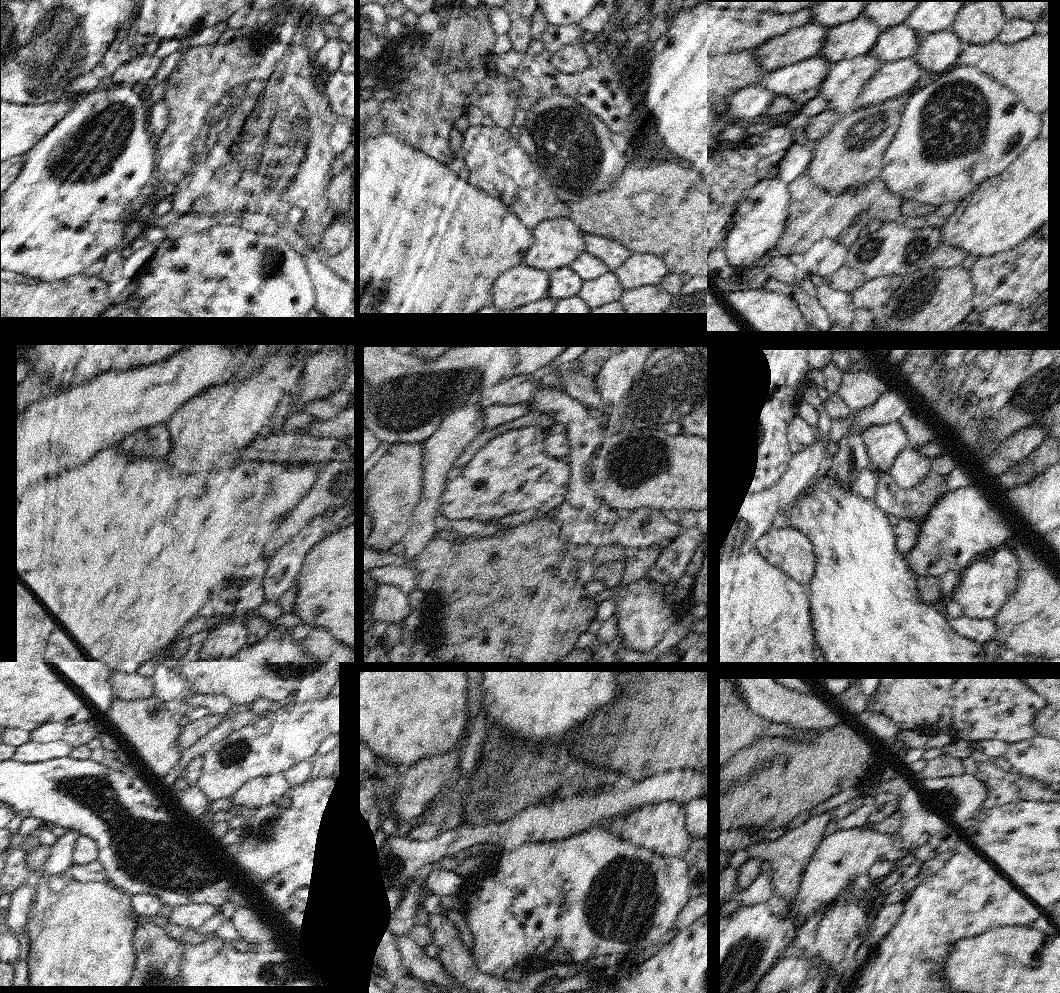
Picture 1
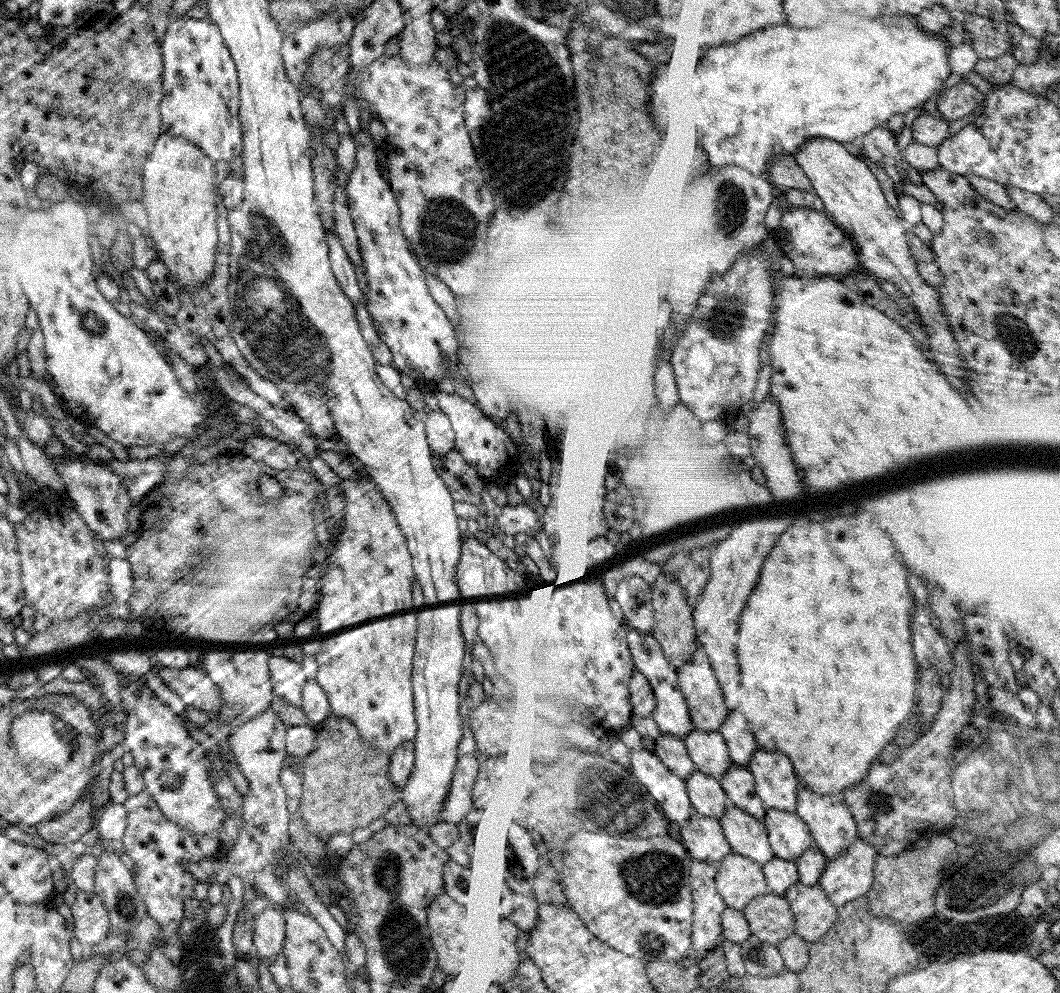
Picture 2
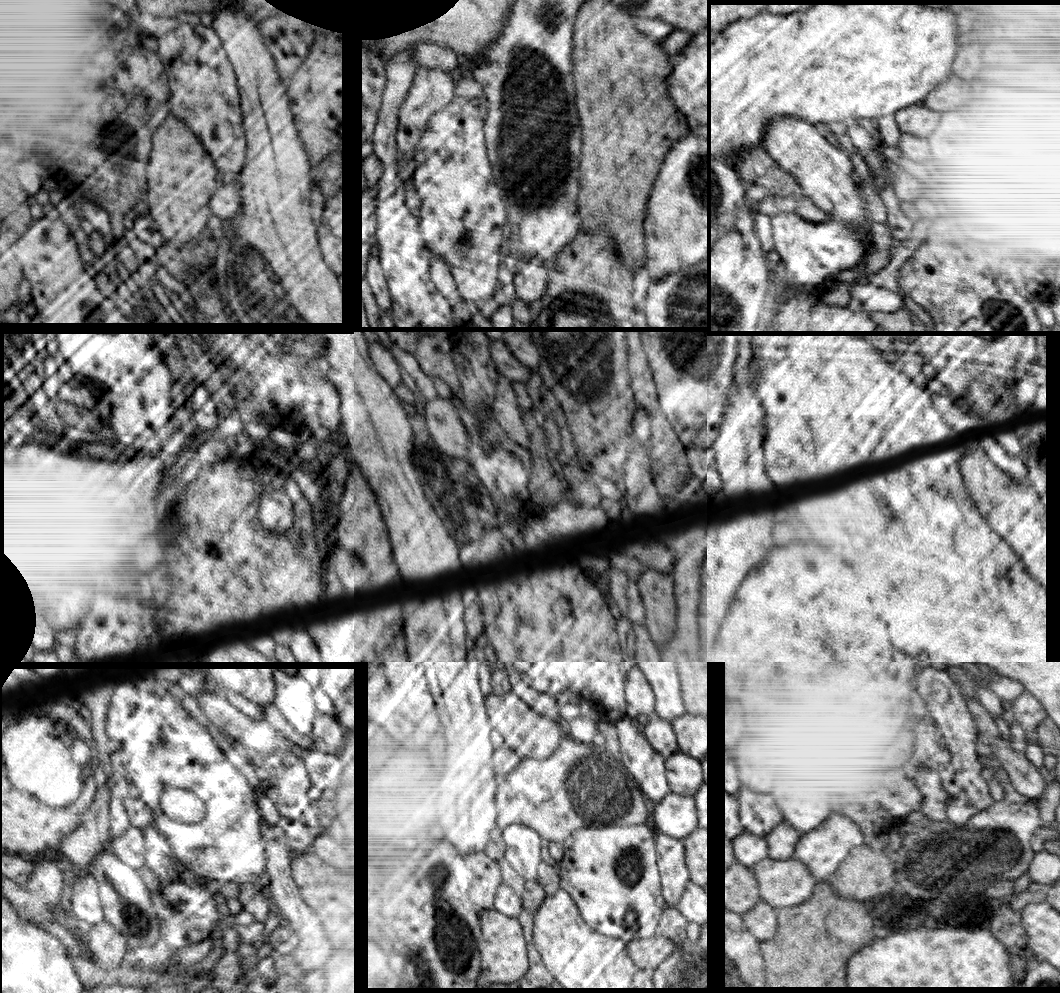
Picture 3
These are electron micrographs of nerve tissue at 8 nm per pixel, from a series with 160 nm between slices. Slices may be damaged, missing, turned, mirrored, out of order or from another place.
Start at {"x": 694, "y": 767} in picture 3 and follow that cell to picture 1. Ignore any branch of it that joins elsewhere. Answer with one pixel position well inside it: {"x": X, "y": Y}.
{"x": 898, "y": 44}

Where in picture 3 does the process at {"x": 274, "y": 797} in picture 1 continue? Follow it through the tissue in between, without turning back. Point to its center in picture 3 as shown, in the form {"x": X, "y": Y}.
{"x": 313, "y": 950}

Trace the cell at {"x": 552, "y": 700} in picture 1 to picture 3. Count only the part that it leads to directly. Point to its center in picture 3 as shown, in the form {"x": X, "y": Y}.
{"x": 838, "y": 60}

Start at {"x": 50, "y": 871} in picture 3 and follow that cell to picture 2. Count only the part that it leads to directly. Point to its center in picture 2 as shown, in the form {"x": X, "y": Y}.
{"x": 24, "y": 872}

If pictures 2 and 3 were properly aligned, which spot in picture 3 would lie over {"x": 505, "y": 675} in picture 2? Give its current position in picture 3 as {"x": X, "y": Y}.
{"x": 523, "y": 682}

